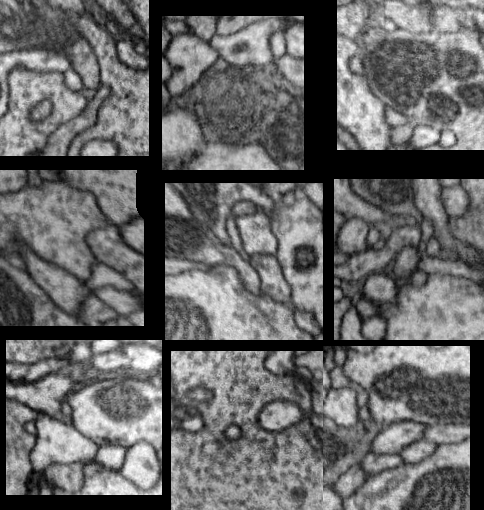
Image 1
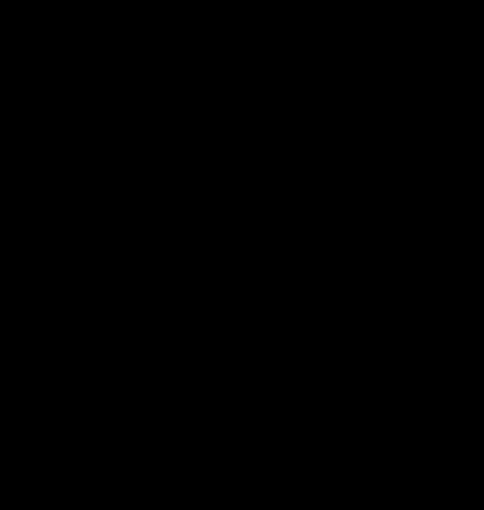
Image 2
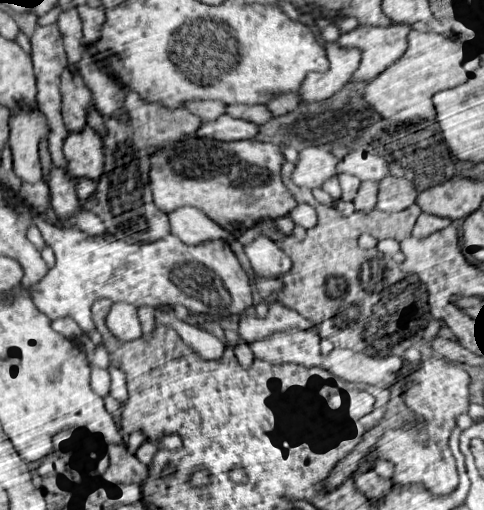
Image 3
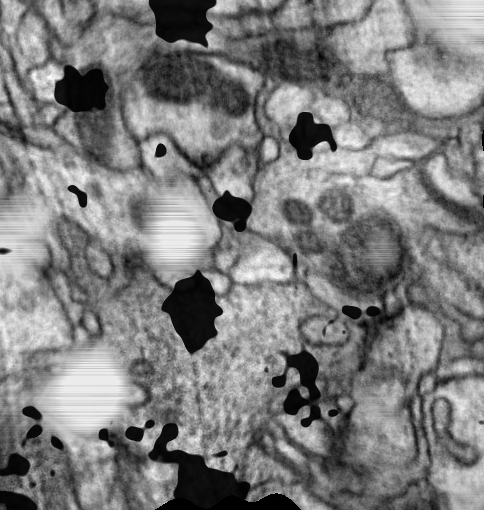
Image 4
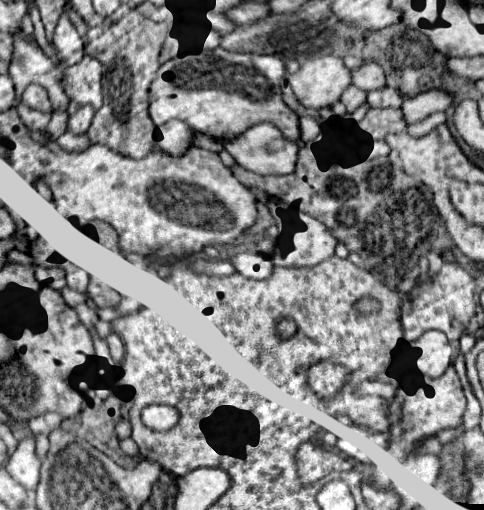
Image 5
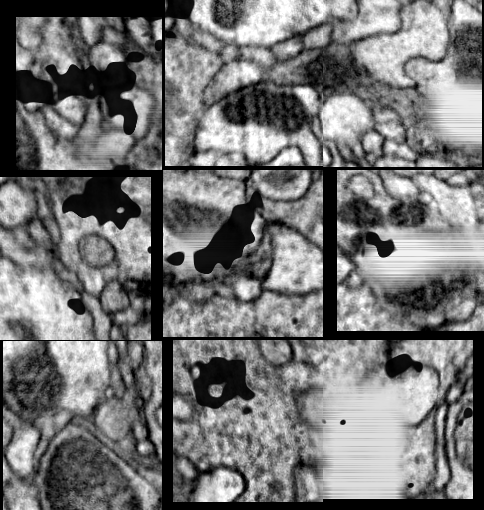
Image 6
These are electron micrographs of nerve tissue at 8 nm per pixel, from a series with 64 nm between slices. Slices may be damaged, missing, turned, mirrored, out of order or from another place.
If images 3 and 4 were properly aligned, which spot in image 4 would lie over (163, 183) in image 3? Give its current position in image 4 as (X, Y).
(133, 105)

